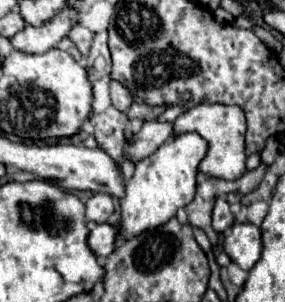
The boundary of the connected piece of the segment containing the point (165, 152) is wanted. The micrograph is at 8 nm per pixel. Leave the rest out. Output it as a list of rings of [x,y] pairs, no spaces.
[[[190,132],[164,142],[152,156],[136,164],[134,176],[126,182],[124,196],[120,198],[122,220],[118,224],[118,244],[122,244],[128,236],[138,236],[142,232],[158,228],[160,224],[166,224],[172,216],[176,216],[178,208],[192,202],[192,196],[196,192],[198,164],[206,152],[208,144]]]

